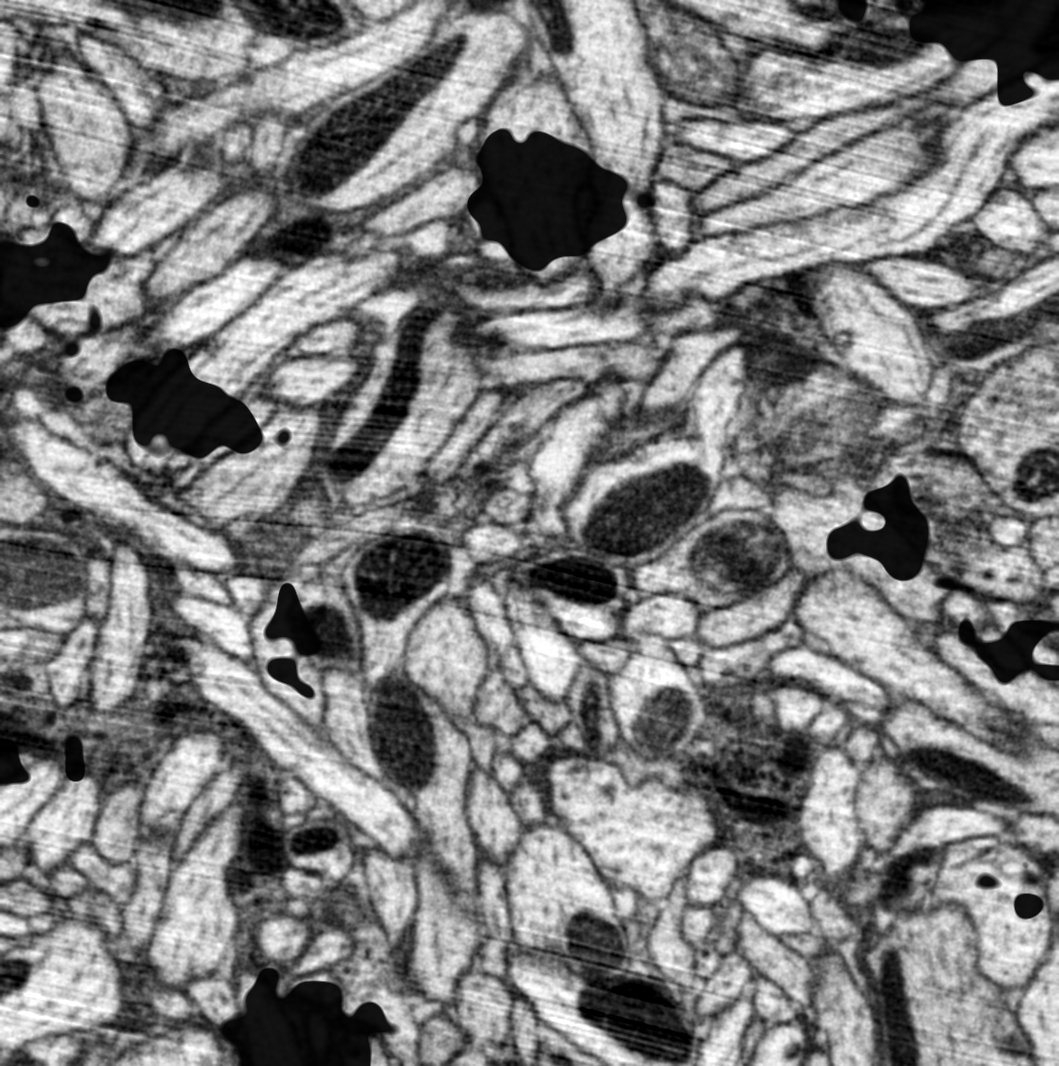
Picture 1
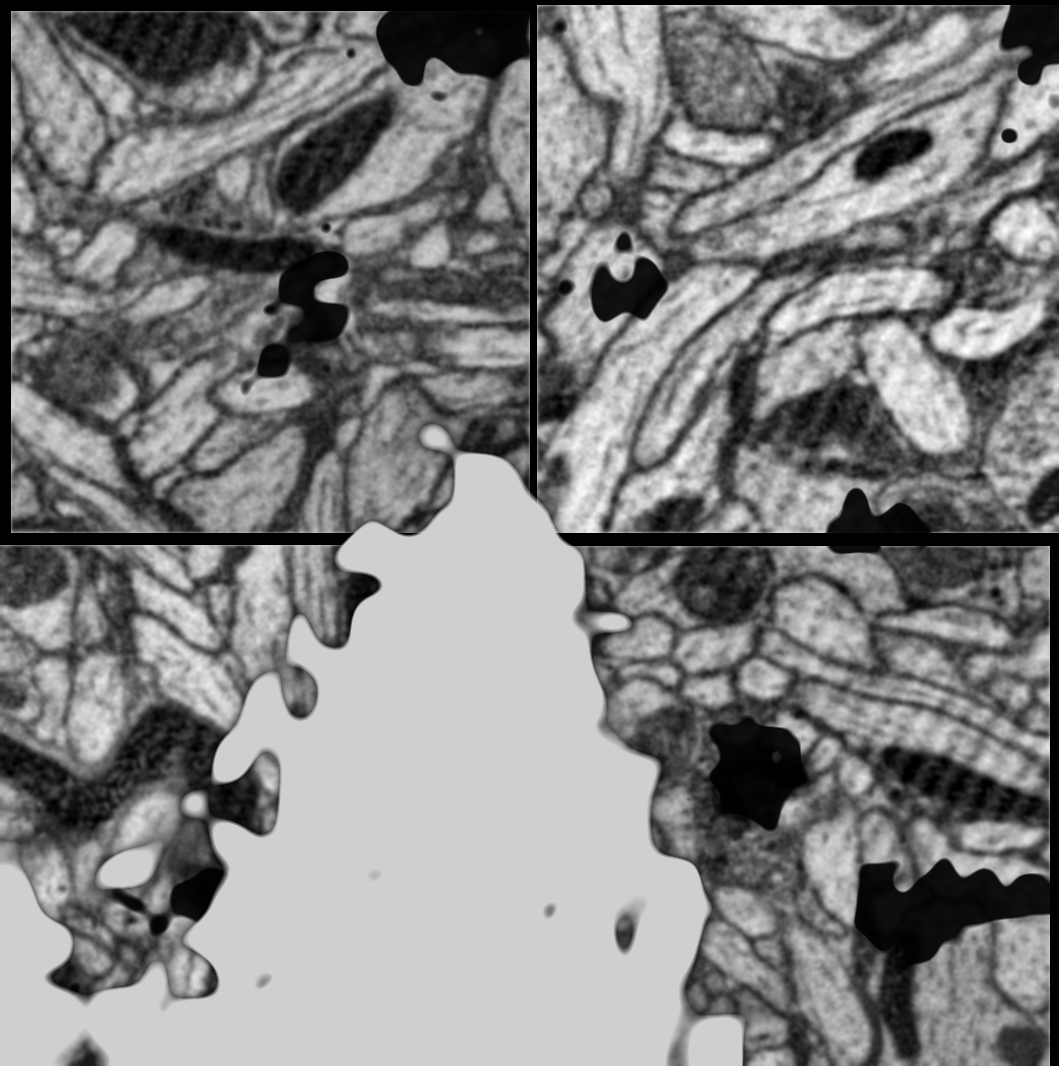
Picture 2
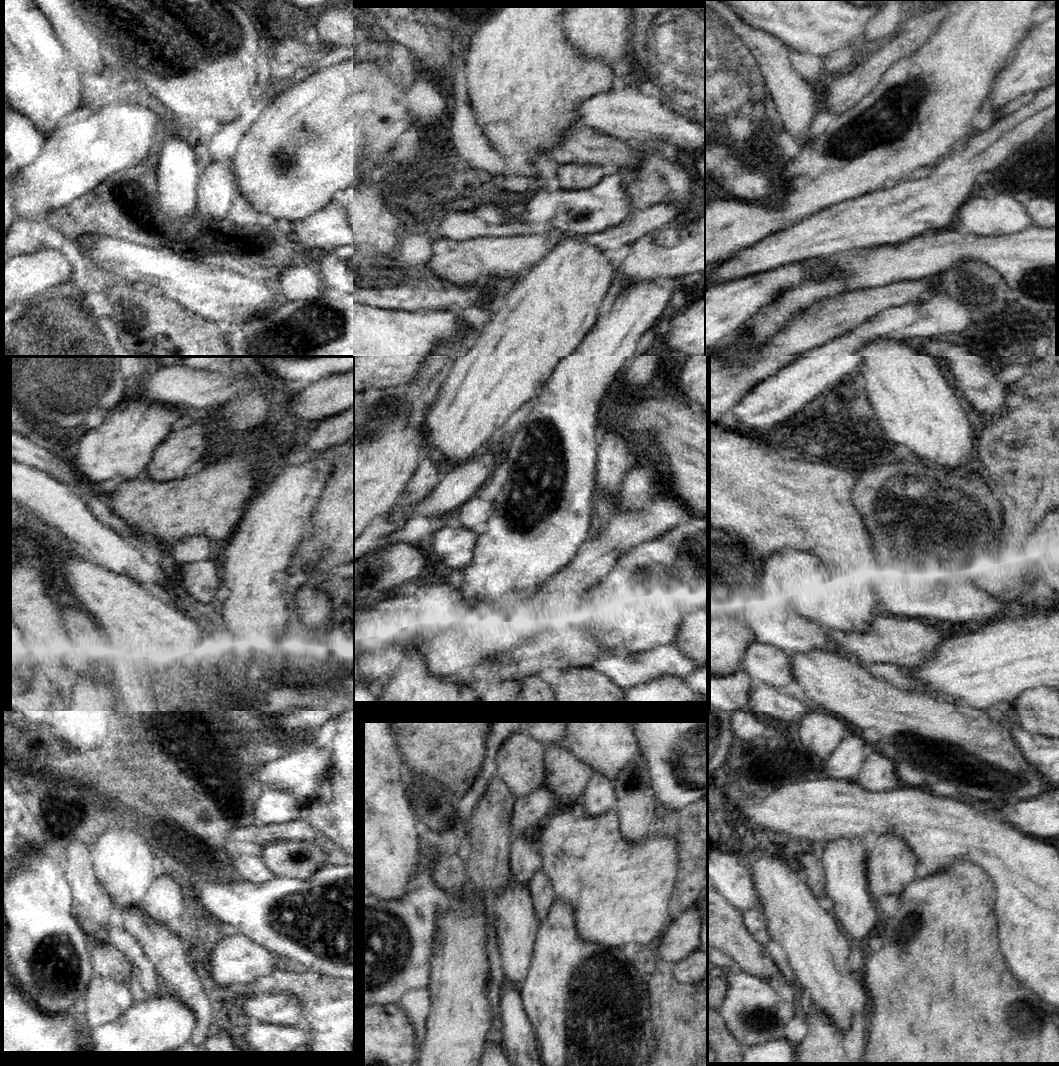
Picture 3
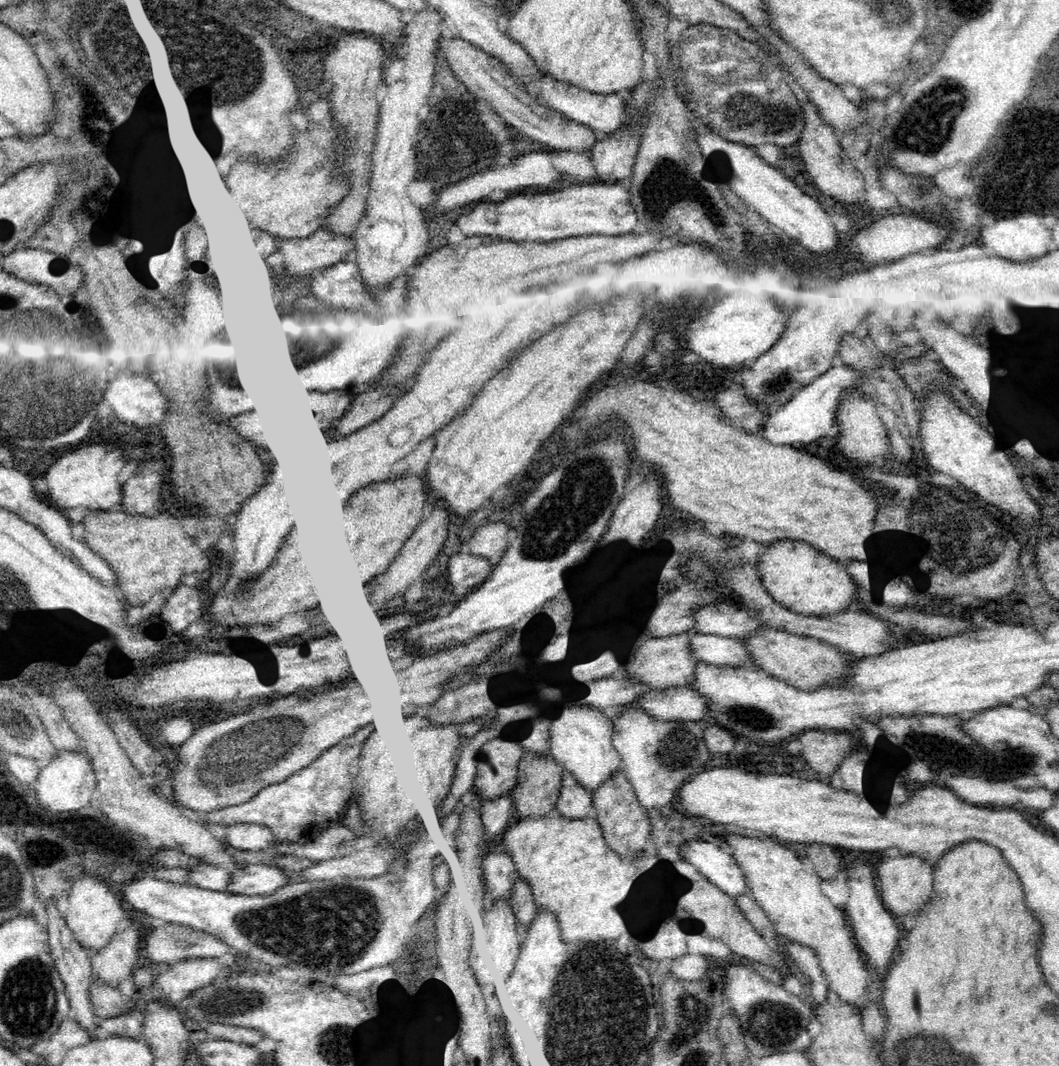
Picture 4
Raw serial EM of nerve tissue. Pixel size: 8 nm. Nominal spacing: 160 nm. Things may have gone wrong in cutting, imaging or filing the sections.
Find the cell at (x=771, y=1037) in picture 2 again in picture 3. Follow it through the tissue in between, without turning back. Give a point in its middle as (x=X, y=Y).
(x=753, y=1012)

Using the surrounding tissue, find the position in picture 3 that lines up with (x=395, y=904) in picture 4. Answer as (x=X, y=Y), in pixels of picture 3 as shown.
(x=421, y=929)

